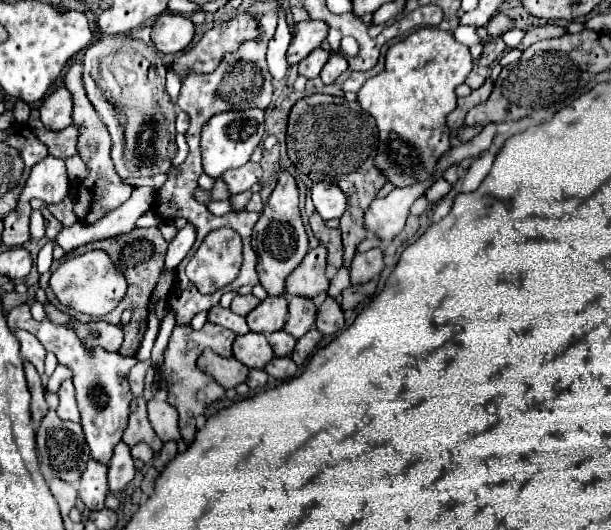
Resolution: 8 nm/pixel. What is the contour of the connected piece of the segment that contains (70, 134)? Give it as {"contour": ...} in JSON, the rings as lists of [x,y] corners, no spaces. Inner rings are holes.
{"contour":[[[37,109],[32,110],[32,114],[30,114],[30,128],[34,130],[34,134],[44,142],[44,144],[48,144],[48,151],[52,156],[56,156],[56,158],[62,158],[62,160],[66,160],[66,158],[70,158],[70,156],[76,156],[78,154],[78,126],[76,124],[70,124],[66,130],[62,130],[62,132],[52,132],[52,130],[48,130],[45,128],[39,119],[39,112]]]}

